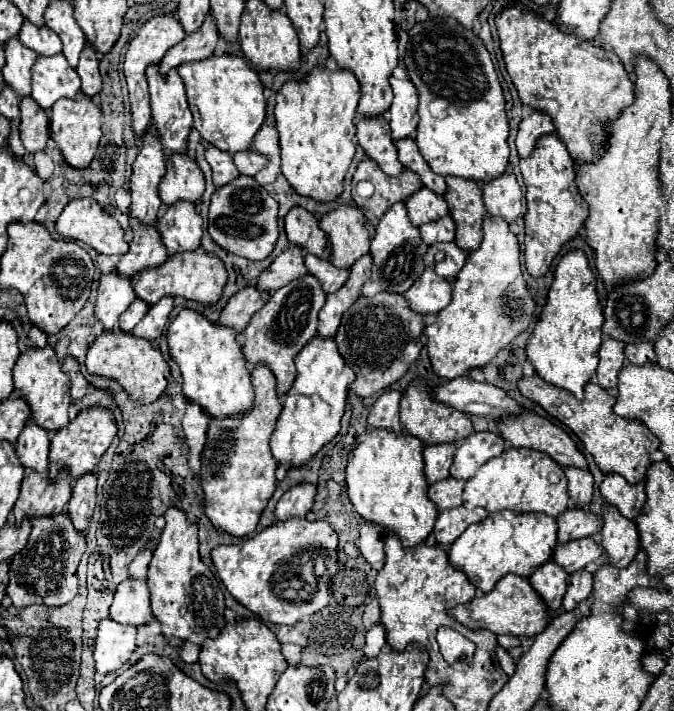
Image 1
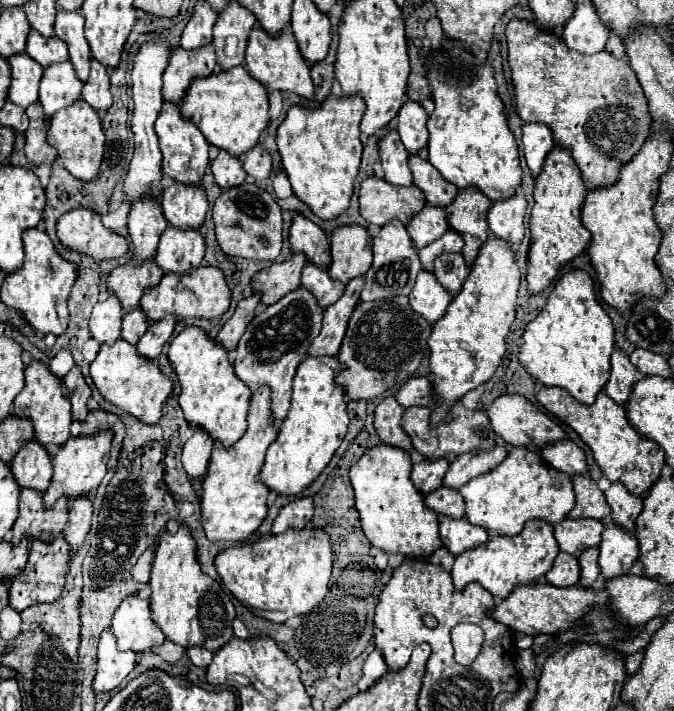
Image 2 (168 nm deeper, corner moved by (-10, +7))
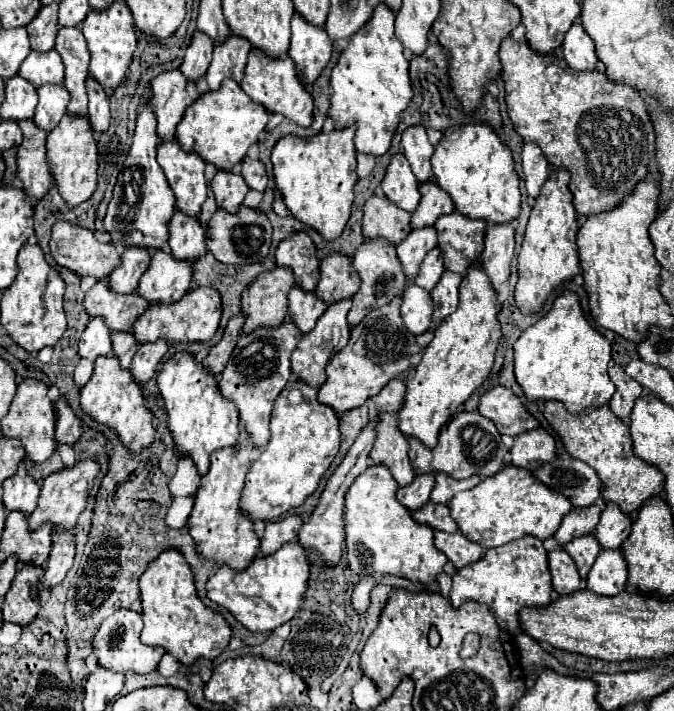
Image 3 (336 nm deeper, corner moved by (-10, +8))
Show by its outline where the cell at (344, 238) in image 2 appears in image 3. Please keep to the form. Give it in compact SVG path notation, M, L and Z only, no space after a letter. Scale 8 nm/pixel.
M330 254L320 262L320 280L314 294L324 304L334 304L342 298L352 298L358 292L358 274L350 270L350 258Z

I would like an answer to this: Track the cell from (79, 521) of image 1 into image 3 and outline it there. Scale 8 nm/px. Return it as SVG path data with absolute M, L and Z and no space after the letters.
M58 530L52 536L52 550L44 568L44 576L38 582L38 592L42 594L44 590L50 590L58 586L66 572L72 568L74 560L74 532L66 534L66 530Z

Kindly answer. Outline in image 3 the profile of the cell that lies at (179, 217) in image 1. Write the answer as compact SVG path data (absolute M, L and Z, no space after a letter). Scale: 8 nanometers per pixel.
M158 250L138 284L138 294L148 304L174 304L188 292L190 278L192 268L186 262L174 262L166 250Z

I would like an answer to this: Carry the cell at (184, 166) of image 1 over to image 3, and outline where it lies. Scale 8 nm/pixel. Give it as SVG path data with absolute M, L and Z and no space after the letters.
M180 210L174 212L174 218L170 220L170 254L176 260L194 262L202 258L206 248L206 230L200 226L196 218L186 218Z

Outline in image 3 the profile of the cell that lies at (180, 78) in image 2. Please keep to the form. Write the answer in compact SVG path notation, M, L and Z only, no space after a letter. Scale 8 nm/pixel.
M180 70L164 72L152 80L150 108L156 116L156 132L160 140L172 140L176 124L182 120L184 110L200 96L194 82L186 82Z

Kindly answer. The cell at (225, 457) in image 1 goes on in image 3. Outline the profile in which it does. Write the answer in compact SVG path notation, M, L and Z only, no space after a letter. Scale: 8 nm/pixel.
M220 450L210 454L210 470L208 474L200 480L200 490L194 496L194 508L192 514L188 518L188 532L196 542L196 552L202 554L202 558L212 560L216 566L230 566L232 570L246 570L250 566L250 562L256 558L258 554L258 536L254 534L254 524L250 520L244 518L244 514L240 514L238 510L238 498L244 486L244 476L248 472L248 466L242 466L238 462L238 450Z

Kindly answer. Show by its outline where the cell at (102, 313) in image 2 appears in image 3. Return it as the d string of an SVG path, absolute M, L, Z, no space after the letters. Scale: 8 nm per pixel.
M92 318L80 336L78 356L86 360L96 360L98 356L110 354L110 330L102 326L102 318Z

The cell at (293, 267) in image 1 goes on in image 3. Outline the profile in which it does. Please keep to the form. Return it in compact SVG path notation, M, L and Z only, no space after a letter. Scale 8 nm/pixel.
M274 268L270 272L260 274L250 286L246 286L246 290L242 292L242 314L246 316L244 320L244 334L252 334L258 328L278 328L284 318L286 318L286 294L290 292L290 288L294 286L294 274L290 274L290 270L282 270L282 268Z

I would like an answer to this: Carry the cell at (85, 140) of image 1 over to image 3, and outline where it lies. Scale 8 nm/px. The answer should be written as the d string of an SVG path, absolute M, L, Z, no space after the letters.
M64 116L60 124L48 134L46 156L48 156L48 166L56 180L58 192L64 198L68 208L76 208L78 204L86 202L96 192L98 150L96 150L94 132L90 130L90 124L86 122L86 118L66 118Z

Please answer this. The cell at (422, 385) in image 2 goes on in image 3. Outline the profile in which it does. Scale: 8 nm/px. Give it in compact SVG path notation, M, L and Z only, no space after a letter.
M390 380L386 388L382 388L380 394L372 398L374 408L378 412L398 412L404 402L404 394L406 394L404 380Z

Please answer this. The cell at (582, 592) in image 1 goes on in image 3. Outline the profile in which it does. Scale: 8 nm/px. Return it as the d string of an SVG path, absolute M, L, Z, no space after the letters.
M586 534L586 536L580 536L580 538L572 538L568 544L562 546L570 558L576 562L576 568L578 568L578 574L582 578L586 578L586 574L590 572L598 552L600 552L600 546L598 546L598 540L594 538L594 534Z

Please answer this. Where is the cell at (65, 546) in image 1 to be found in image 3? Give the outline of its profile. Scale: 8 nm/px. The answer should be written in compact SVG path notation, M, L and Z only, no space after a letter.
M20 566L2 602L4 622L28 626L36 618L36 612L40 610L36 584L38 584L38 576L42 574L44 570L34 570L32 566Z

